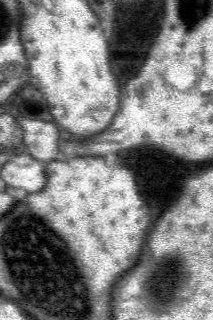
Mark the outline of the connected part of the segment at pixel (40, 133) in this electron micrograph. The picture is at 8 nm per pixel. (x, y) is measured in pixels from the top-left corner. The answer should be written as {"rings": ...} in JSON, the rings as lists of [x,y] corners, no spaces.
{"rings":[[[16,118],[16,121],[24,131],[26,154],[47,163],[57,160],[61,138],[58,124],[54,120]]]}

